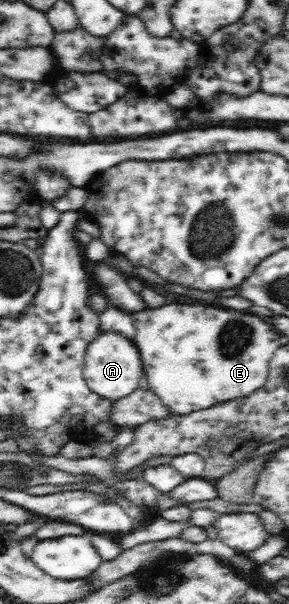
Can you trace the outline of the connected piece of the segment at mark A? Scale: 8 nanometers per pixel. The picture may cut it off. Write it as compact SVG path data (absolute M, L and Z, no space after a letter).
M101 332L88 344L83 359L83 379L90 391L113 402L136 391L143 377L143 366L135 342L116 332Z

